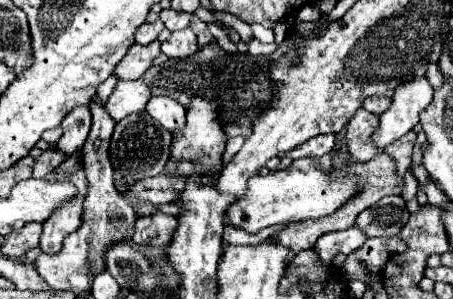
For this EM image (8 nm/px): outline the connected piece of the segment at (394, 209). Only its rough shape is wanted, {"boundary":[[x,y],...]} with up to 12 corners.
{"boundary":[[402,196],[360,212],[366,238],[398,236],[410,212]]}

